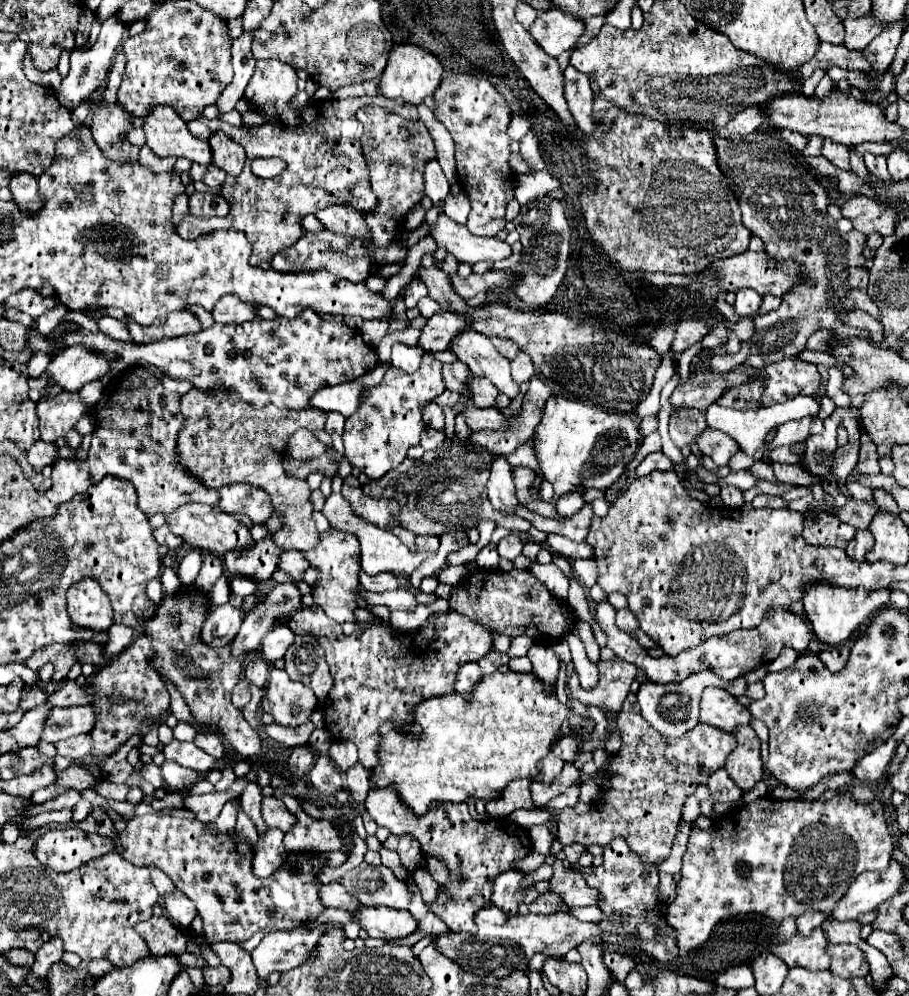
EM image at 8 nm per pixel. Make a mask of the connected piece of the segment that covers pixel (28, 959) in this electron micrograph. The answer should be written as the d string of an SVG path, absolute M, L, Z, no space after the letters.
M11 950L7 956L9 956L11 964L15 964L15 966L31 966L35 954L25 952L25 950Z

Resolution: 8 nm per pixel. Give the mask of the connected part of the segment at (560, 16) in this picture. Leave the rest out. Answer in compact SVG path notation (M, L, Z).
M561 8L541 12L529 30L535 42L549 56L555 56L555 58L561 52L567 52L569 48L573 48L575 42L583 36L583 32L585 32L585 24L579 18L573 18L571 14L563 14Z

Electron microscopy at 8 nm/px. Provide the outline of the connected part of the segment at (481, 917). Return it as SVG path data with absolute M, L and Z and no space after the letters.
M495 906L483 908L475 916L477 934L441 934L435 940L435 946L451 960L455 960L465 972L473 976L505 976L513 970L527 970L527 962L535 952L565 956L571 948L579 946L585 940L593 940L605 948L605 934L601 934L599 924L595 922L579 922L569 912L553 912L553 914L515 914L507 916L503 910Z

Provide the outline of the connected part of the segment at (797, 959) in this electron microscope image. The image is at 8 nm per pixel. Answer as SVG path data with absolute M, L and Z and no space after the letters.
M819 926L807 938L795 934L793 938L777 944L773 948L773 954L779 956L789 968L801 966L807 970L827 970L831 962L827 954L827 946L829 946L827 934Z

